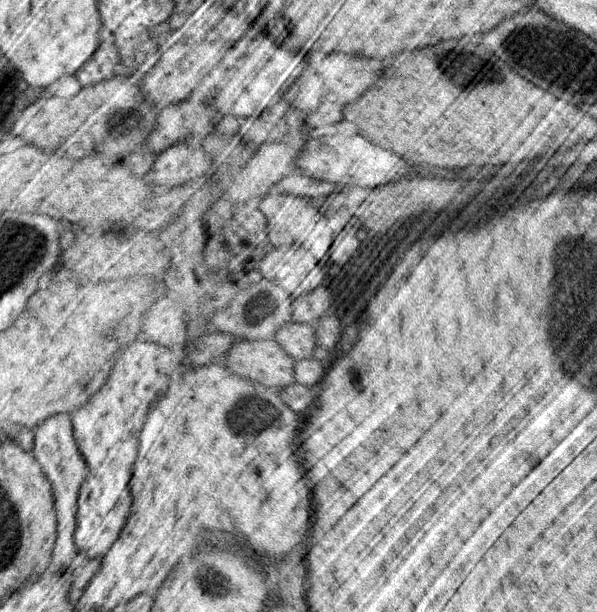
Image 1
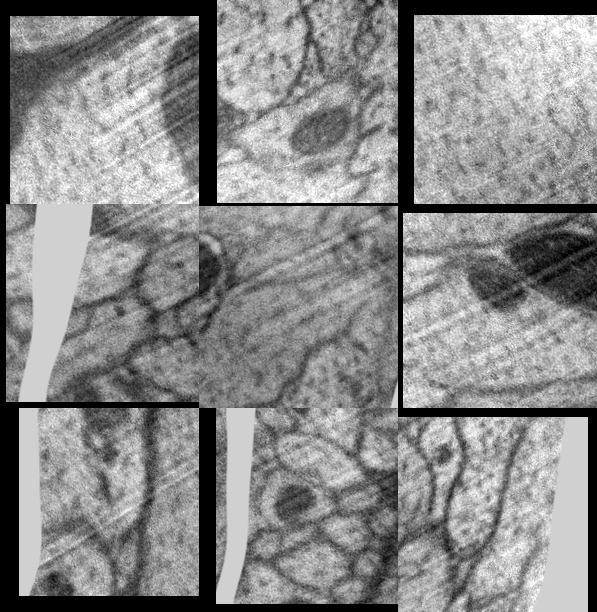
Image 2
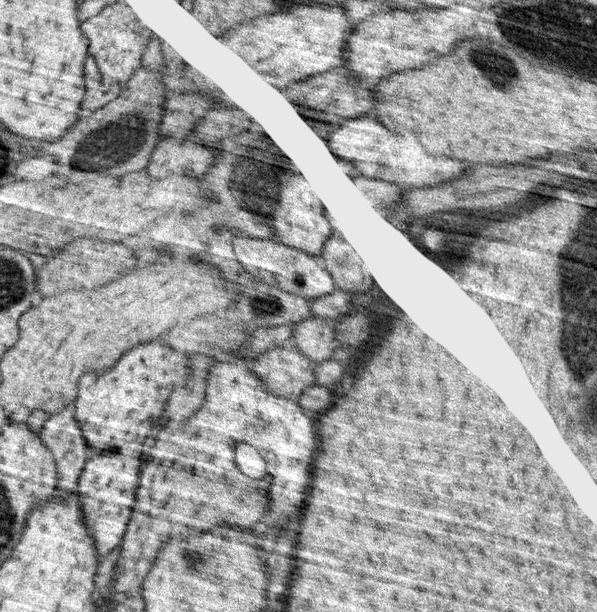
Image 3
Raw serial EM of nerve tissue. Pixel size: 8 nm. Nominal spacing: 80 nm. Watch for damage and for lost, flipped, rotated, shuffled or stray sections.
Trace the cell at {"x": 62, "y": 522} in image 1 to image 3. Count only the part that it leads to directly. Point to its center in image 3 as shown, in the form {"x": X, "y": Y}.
{"x": 61, "y": 434}

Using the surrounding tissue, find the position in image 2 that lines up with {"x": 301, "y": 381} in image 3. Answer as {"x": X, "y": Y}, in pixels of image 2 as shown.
{"x": 350, "y": 568}

